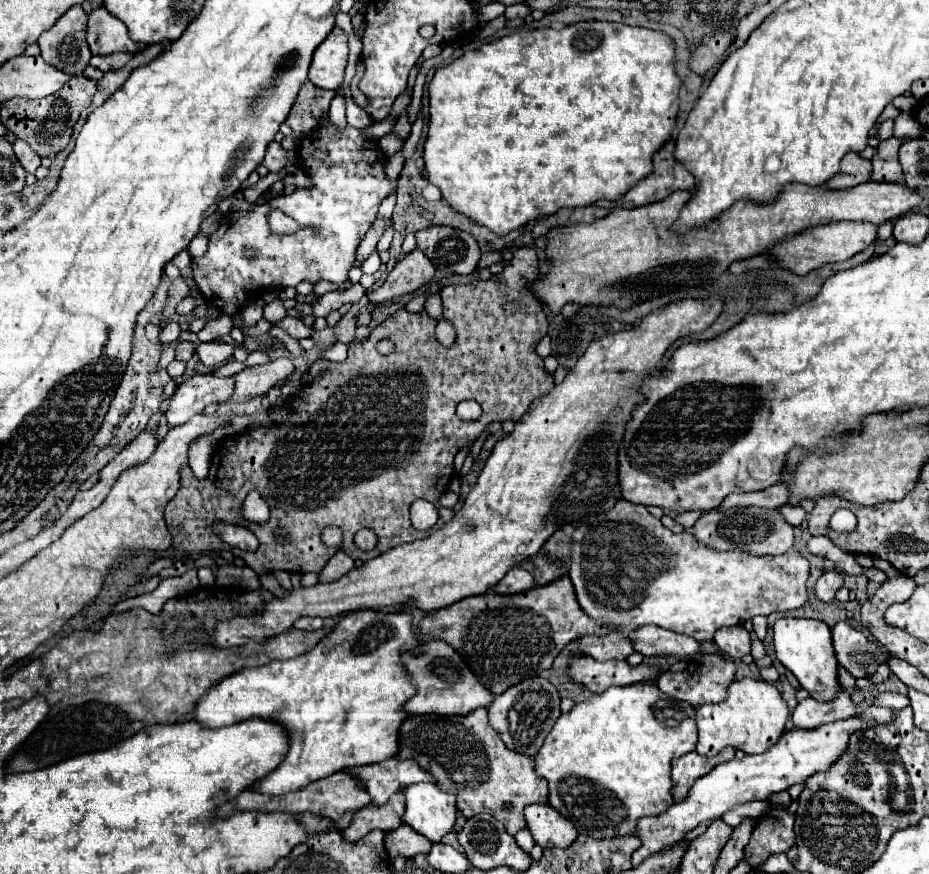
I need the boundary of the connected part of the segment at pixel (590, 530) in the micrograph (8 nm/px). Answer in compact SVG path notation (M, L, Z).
M627 500L617 502L613 510L597 516L591 524L585 524L573 534L573 564L569 578L575 586L577 602L589 618L601 618L607 626L617 630L607 636L581 636L577 638L577 650L595 660L625 660L635 652L629 634L645 624L657 624L661 628L687 634L697 642L713 640L713 634L723 626L745 624L757 614L771 614L777 610L799 608L807 602L807 578L809 562L797 552L789 550L779 556L749 556L741 550L717 552L695 542L691 532L673 534L661 524L659 518L649 514L641 504Z

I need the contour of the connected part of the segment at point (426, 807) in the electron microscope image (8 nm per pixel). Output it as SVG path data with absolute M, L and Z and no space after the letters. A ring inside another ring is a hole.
M431 782L411 784L403 792L405 792L403 822L407 826L421 832L431 842L439 842L447 832L451 832L457 820L457 806L453 794L439 790Z

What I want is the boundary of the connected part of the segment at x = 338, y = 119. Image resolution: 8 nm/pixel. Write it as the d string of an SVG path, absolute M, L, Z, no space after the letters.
M337 94L331 102L331 108L329 108L329 122L333 126L337 126L337 130L345 130L347 122L345 122L345 98L343 94Z

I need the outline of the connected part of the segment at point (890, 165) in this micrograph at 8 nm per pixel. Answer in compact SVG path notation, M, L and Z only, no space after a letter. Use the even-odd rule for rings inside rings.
M891 136L887 140L883 140L877 146L877 154L871 158L873 162L873 174L871 180L875 182L895 182L895 184L905 184L905 176L901 170L901 164L897 160L897 152L899 152L901 140Z

